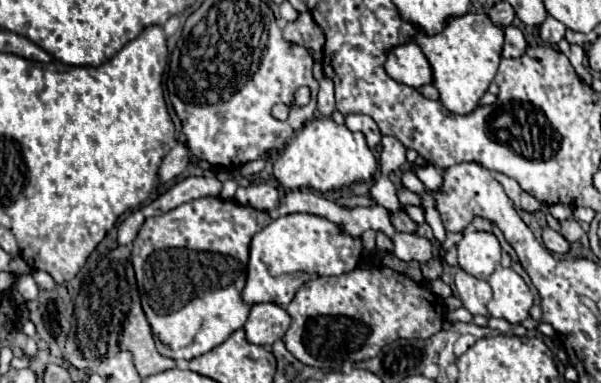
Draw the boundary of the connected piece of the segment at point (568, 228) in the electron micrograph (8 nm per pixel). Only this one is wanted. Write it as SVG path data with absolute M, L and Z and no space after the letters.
M575 219L561 221L561 235L563 235L569 243L577 243L577 241L581 239L581 235L583 235L583 233L585 233L585 231L581 229L579 221L575 221Z

